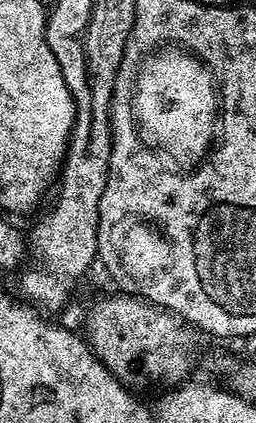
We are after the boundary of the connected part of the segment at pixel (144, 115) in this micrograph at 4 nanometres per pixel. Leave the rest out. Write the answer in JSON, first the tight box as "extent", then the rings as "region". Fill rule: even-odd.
{"extent":[132,46,220,165],"region":[[[177,46],[159,47],[141,64],[138,81],[132,84],[132,115],[139,137],[151,149],[163,148],[178,164],[197,165],[207,155],[220,124],[220,97],[213,74],[193,52]]]}

